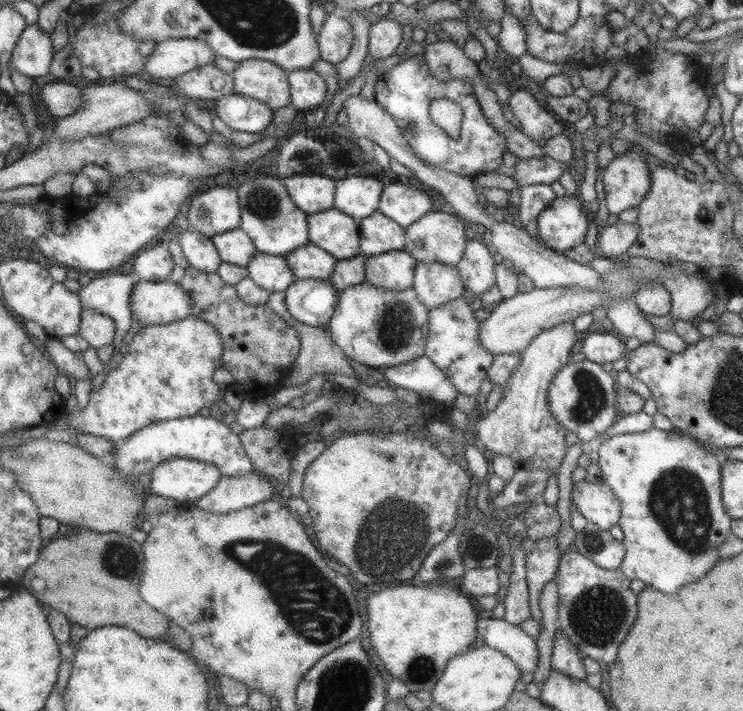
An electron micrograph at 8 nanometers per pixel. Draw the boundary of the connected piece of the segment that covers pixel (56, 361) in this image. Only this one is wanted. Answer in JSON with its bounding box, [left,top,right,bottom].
[44,335,91,380]

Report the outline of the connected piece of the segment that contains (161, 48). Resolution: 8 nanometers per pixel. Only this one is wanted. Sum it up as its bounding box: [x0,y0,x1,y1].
[142,38,215,80]

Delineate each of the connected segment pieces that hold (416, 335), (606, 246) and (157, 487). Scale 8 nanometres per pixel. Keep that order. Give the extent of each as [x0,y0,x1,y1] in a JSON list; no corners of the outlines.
[[327,282,429,370],[597,220,639,257],[148,458,222,504]]

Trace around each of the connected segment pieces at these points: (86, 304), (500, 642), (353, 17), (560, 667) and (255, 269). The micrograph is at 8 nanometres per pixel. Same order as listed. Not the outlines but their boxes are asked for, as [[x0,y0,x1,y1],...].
[[76,274,138,373],[476,617,537,678],[335,12,369,85],[550,631,586,679],[245,252,295,292]]

